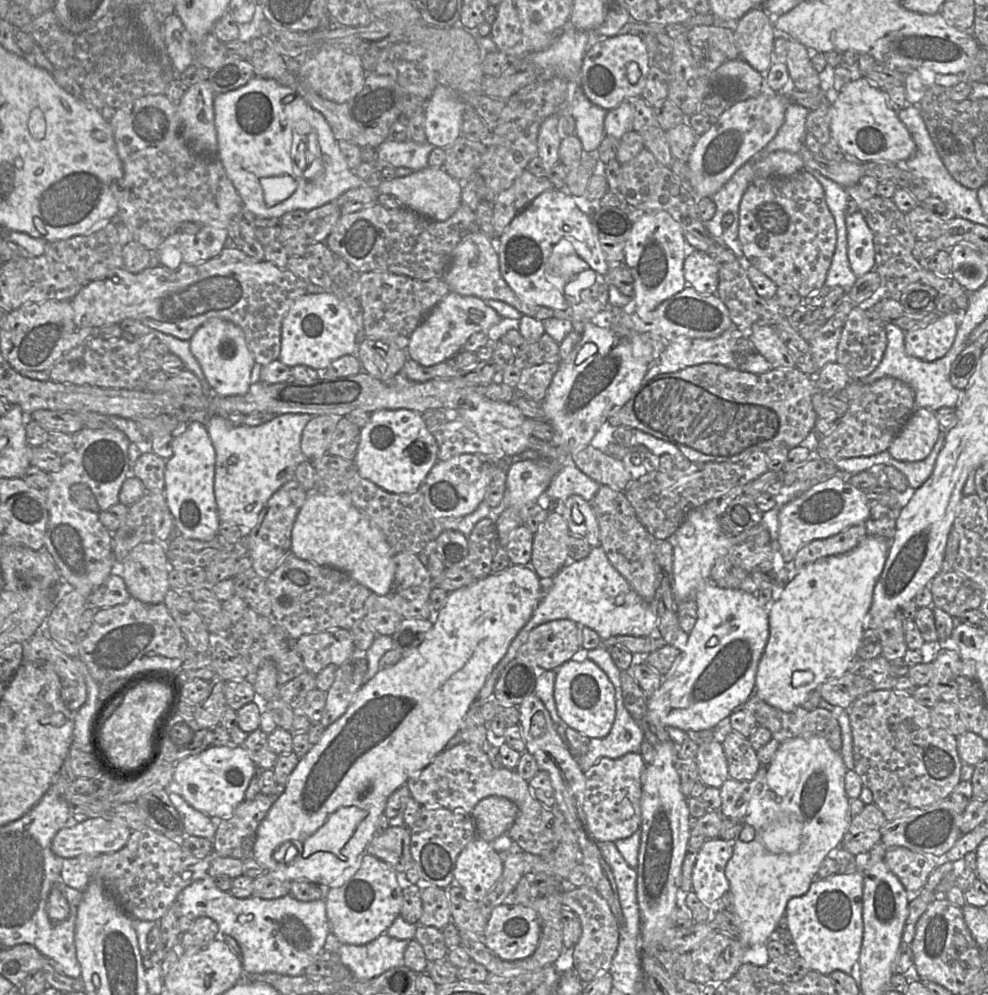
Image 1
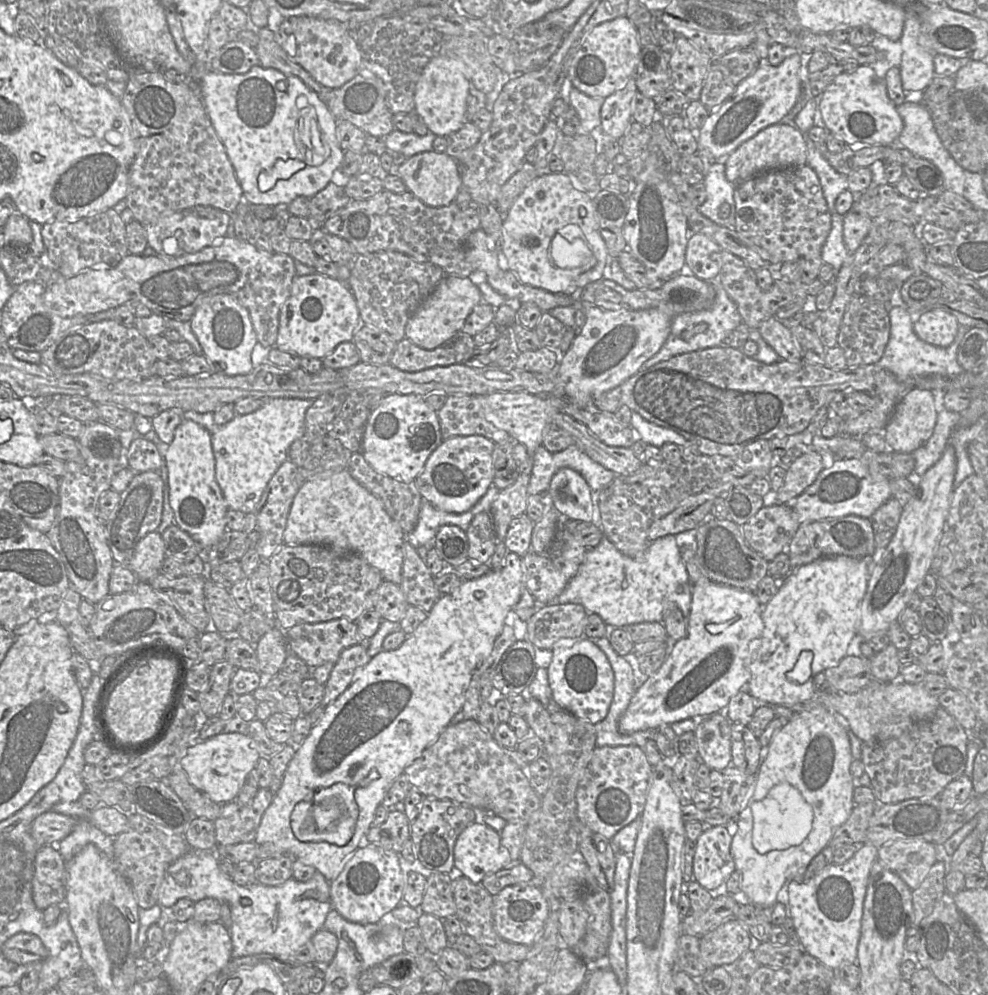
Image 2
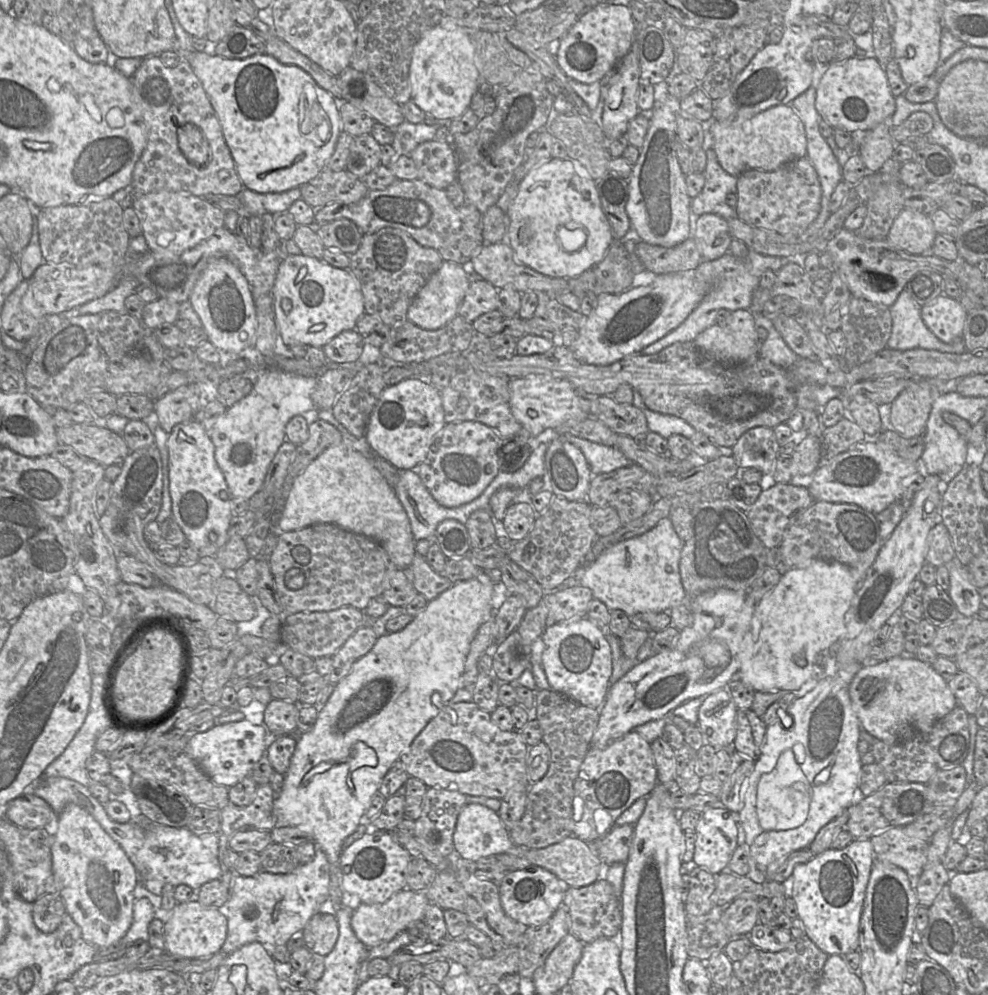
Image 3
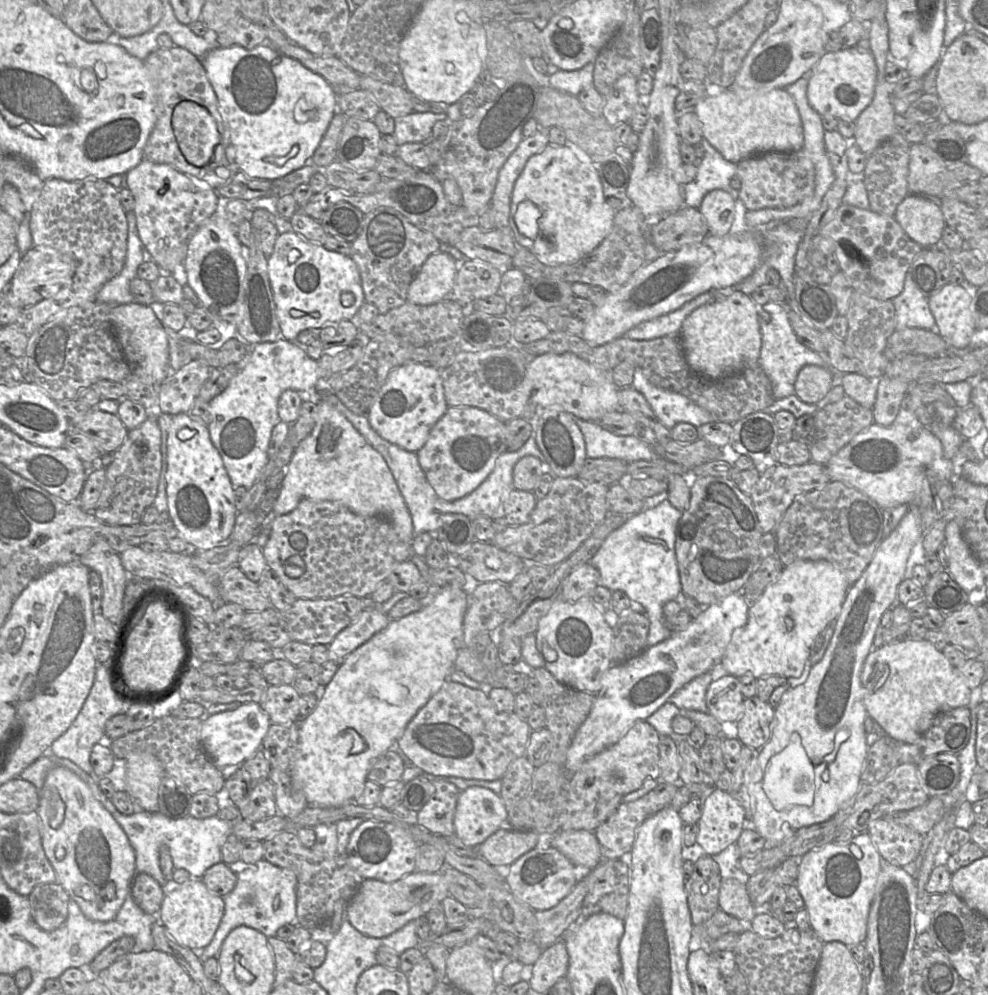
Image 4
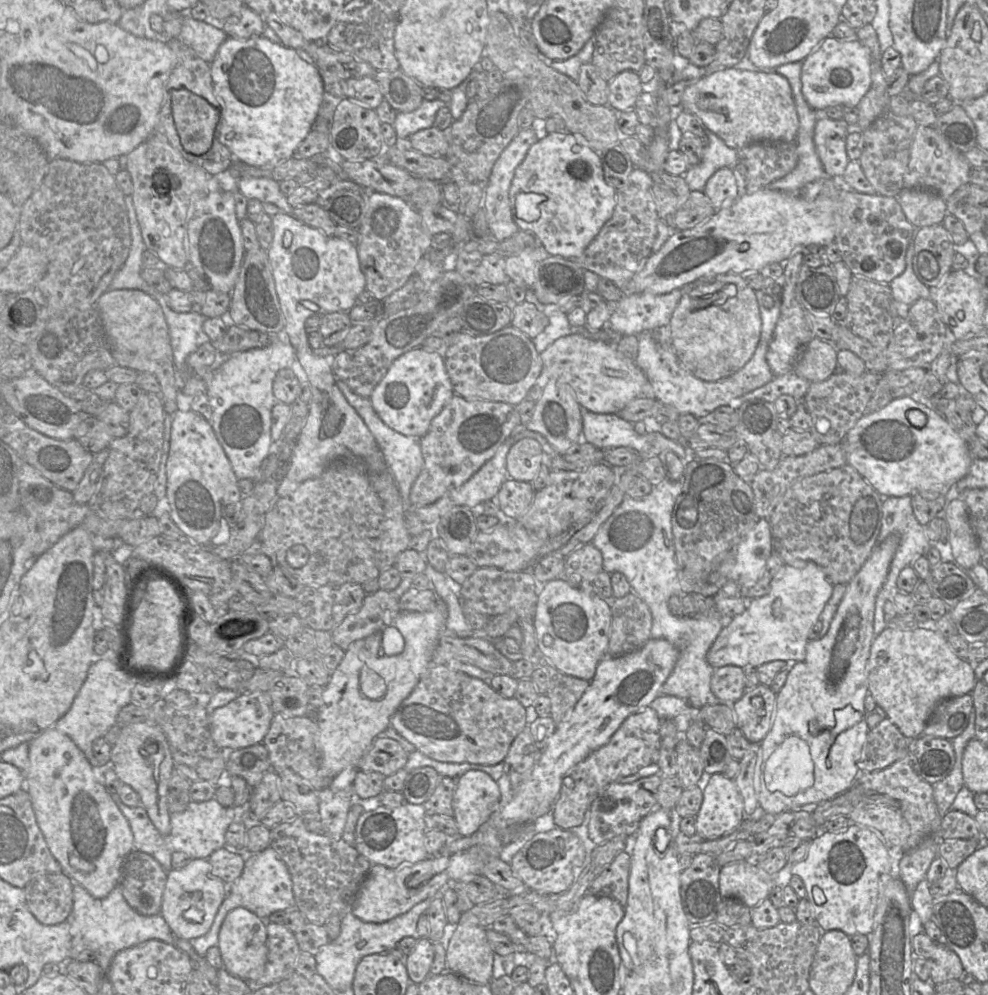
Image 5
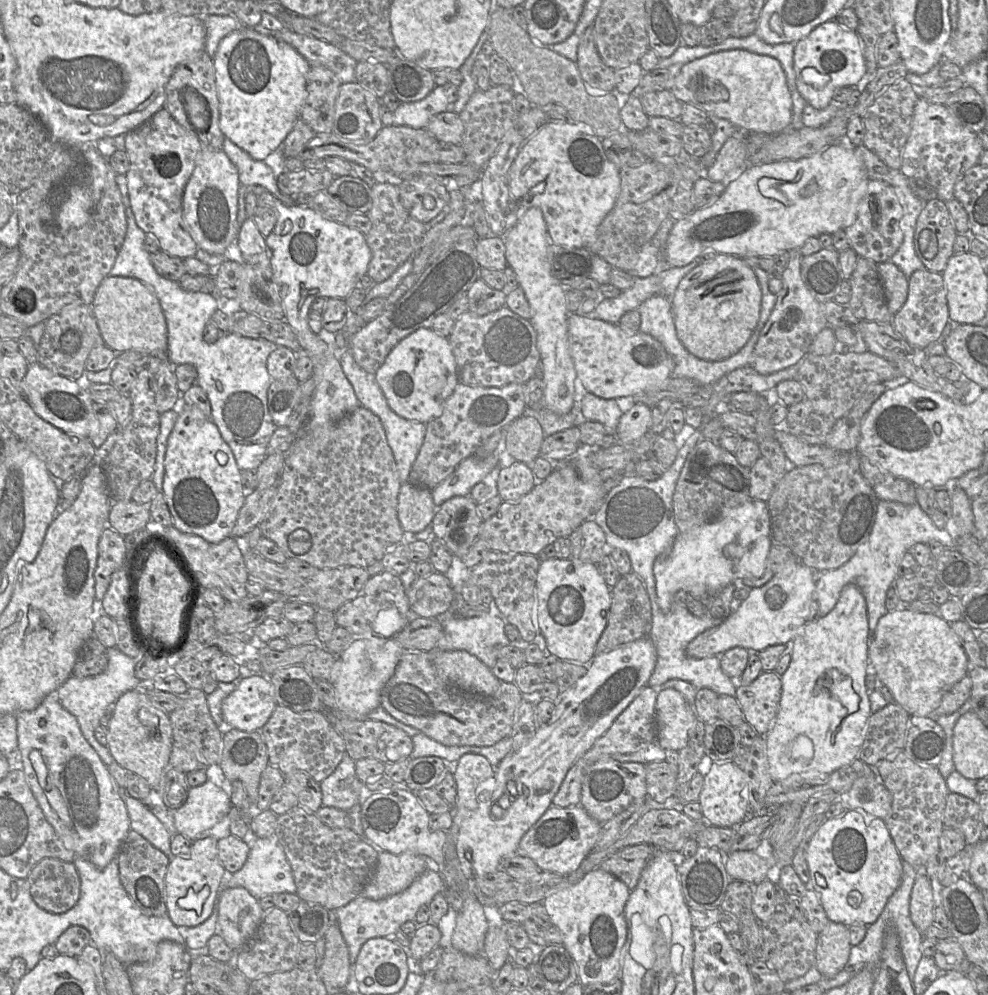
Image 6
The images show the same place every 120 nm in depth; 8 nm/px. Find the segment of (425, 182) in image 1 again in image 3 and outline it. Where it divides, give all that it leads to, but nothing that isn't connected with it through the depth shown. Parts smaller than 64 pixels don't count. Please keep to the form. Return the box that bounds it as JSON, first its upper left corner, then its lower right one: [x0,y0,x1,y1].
[410,142,457,190]

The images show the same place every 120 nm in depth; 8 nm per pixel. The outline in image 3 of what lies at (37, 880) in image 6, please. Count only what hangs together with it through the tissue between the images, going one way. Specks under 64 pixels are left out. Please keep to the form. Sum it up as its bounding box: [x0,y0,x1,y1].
[32,892,66,934]

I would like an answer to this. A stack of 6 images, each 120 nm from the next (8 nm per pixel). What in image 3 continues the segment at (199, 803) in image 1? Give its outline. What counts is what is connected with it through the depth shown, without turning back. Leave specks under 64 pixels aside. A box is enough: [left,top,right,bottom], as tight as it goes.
[186,719,272,788]

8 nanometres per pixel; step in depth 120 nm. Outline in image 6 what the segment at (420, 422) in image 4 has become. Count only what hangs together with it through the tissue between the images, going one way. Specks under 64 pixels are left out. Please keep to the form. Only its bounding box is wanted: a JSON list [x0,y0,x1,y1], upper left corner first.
[376,328,459,424]

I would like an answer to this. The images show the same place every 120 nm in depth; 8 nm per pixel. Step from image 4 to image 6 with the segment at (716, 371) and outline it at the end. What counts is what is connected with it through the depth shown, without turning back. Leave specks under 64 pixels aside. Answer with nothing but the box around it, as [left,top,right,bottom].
[671,254,761,361]

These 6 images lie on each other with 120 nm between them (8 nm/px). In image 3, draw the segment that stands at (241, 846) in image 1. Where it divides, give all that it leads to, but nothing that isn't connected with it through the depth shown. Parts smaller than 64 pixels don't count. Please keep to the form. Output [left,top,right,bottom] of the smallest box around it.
[218,784,276,865]

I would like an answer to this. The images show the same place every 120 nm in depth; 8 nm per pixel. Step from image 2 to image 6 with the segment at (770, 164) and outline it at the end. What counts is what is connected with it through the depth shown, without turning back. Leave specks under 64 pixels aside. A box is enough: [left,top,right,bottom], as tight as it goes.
[671,49,792,135]

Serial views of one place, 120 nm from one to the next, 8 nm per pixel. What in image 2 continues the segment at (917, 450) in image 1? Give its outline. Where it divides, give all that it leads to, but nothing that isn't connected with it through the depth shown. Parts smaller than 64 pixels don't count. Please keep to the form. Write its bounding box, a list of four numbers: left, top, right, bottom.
[884,387,936,453]

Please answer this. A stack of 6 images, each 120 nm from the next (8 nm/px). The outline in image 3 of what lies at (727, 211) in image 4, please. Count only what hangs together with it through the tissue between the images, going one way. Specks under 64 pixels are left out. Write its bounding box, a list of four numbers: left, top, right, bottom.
[693,213,732,261]

